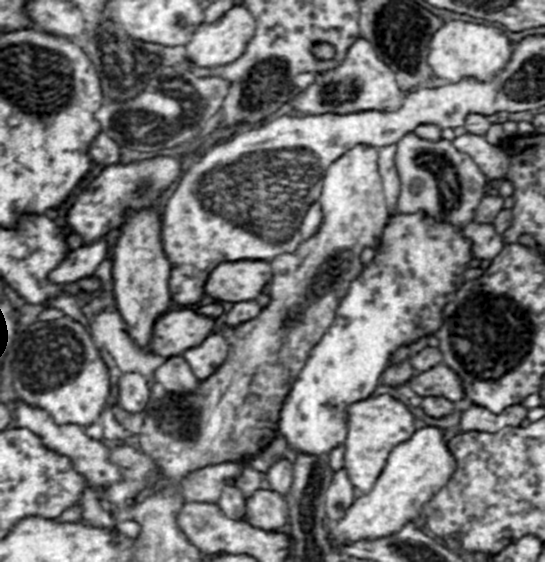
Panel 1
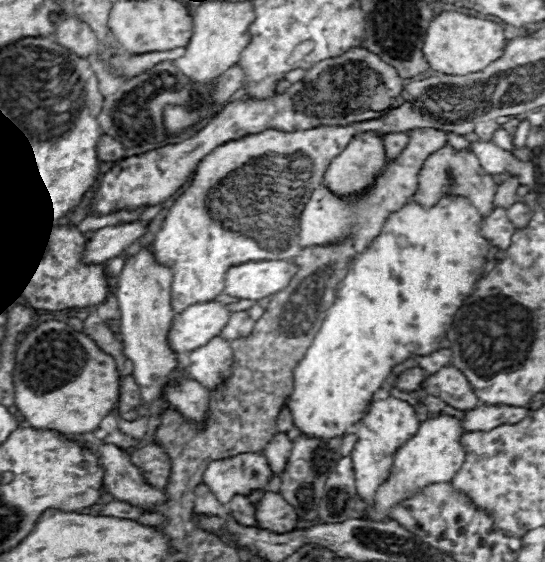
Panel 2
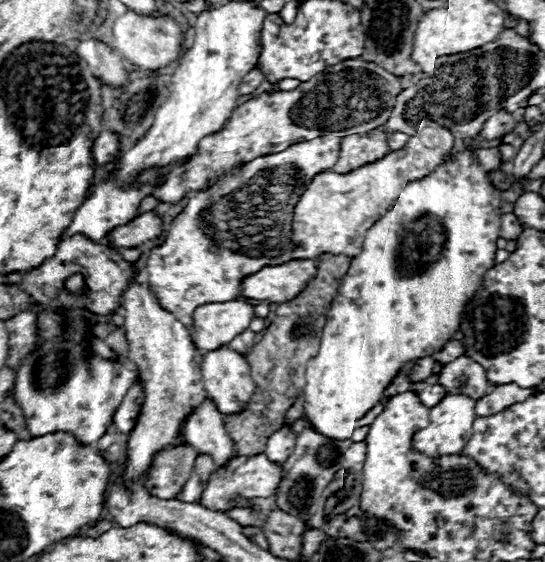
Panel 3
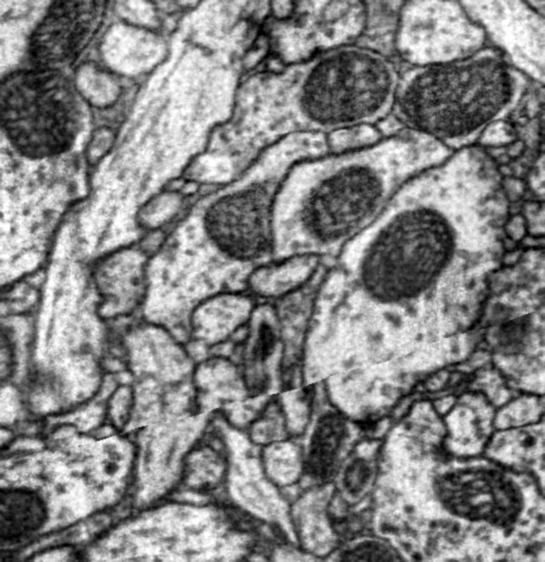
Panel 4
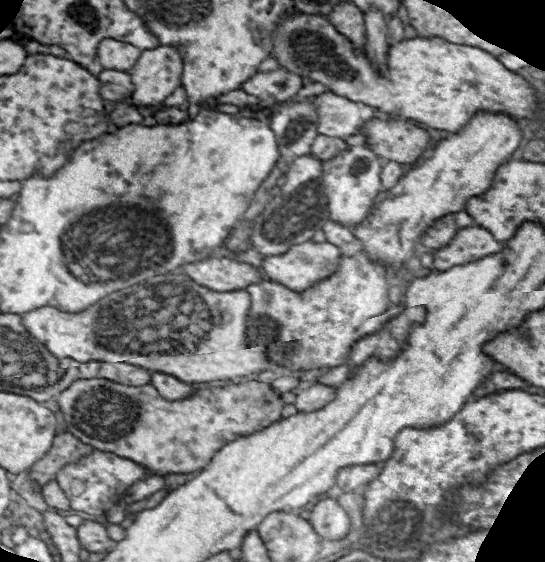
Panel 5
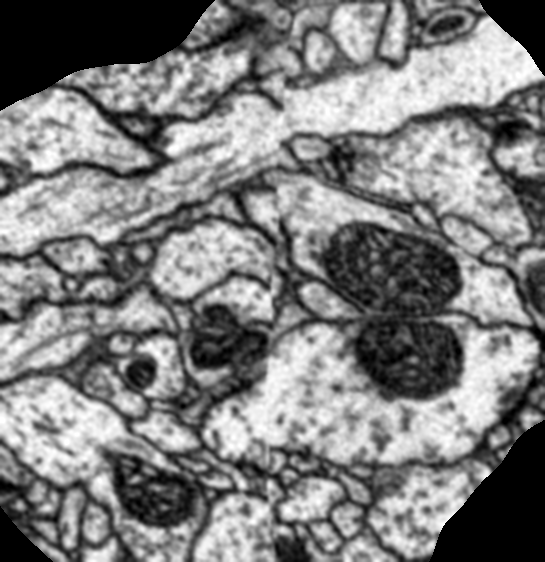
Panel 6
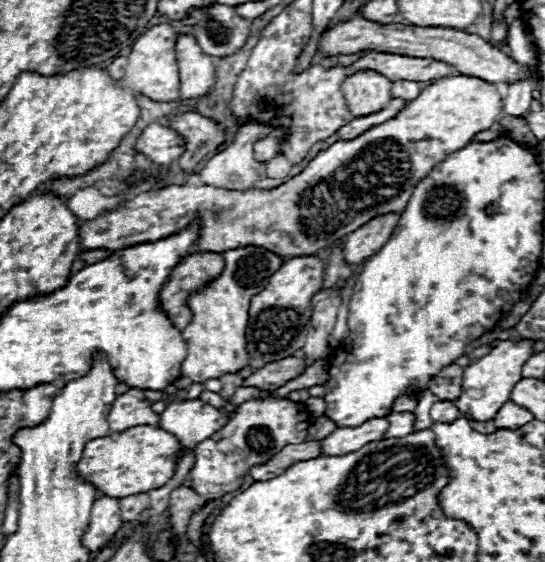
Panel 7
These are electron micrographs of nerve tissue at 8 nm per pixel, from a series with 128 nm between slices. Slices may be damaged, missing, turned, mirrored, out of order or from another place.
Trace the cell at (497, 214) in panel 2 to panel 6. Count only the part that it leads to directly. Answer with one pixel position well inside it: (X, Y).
(499, 436)

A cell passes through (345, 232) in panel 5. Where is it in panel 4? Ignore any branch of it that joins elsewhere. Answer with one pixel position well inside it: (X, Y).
(224, 349)

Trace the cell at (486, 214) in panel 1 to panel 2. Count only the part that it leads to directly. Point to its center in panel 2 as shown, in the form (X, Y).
(506, 194)

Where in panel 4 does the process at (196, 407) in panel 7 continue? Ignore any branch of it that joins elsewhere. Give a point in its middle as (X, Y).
(119, 405)

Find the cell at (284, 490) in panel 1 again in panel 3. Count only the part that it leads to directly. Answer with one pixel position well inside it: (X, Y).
(282, 443)

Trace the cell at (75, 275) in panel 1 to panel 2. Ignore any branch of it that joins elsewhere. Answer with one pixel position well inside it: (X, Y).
(105, 245)

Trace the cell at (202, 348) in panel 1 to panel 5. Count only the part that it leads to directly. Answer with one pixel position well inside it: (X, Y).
(352, 180)

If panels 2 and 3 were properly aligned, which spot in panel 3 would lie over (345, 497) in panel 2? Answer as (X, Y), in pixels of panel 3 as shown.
(348, 490)

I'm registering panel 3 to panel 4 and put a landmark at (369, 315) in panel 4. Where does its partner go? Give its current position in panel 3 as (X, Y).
(385, 302)

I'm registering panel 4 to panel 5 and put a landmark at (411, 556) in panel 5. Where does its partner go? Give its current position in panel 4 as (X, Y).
(18, 100)

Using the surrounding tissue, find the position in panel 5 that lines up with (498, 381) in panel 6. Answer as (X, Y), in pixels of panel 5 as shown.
(13, 260)

